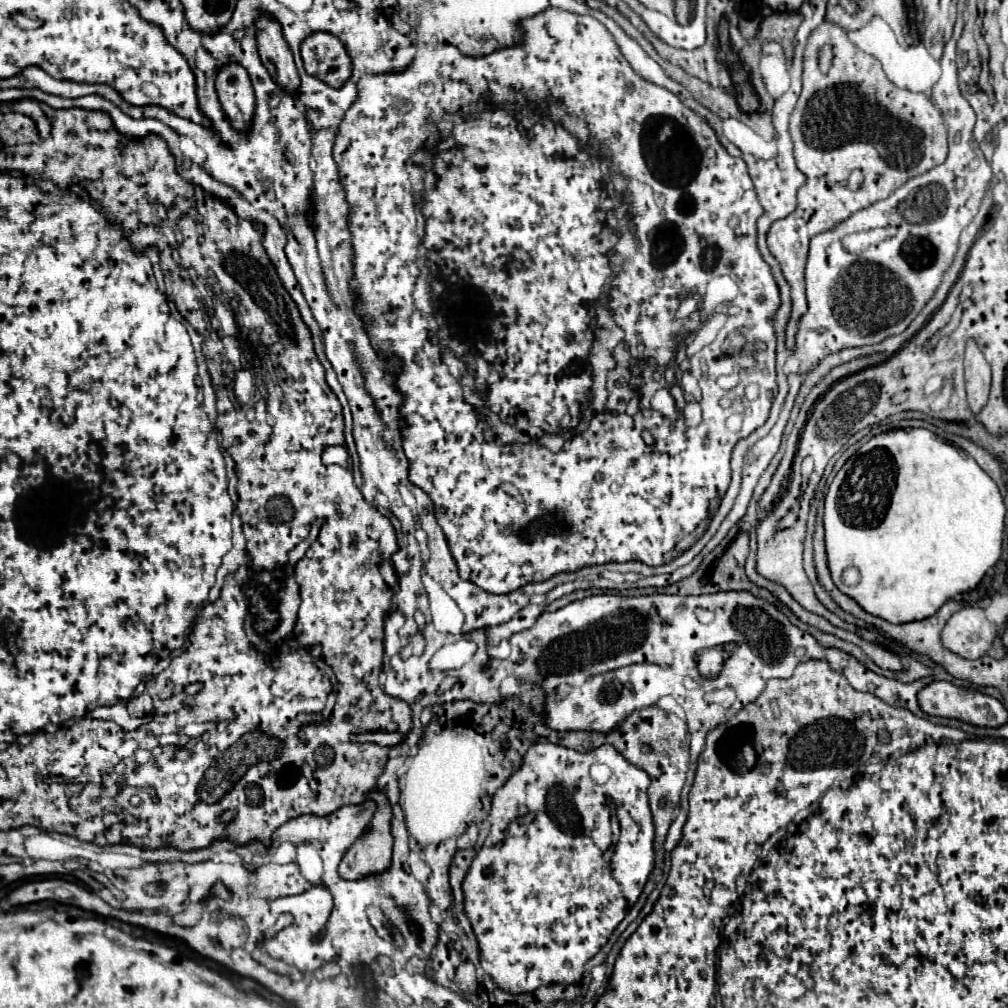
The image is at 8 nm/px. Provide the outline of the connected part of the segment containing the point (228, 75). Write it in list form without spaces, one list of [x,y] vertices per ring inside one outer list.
[[[240,63],[220,67],[216,75],[216,91],[232,127],[238,131],[248,129],[254,113],[254,91],[248,71]]]

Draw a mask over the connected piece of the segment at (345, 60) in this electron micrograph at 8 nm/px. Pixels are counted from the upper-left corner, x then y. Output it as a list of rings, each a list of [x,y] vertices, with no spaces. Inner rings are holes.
[[[316,31],[302,41],[300,55],[308,75],[332,85],[342,87],[350,77],[350,57],[344,45],[332,33]]]

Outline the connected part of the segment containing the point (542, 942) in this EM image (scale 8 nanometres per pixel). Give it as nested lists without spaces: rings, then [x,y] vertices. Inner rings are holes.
[[[536,743],[528,749],[522,767],[494,793],[492,809],[488,815],[490,821],[490,835],[484,841],[482,849],[476,853],[476,859],[472,861],[472,867],[468,869],[468,875],[464,877],[464,911],[466,917],[472,923],[472,929],[478,939],[480,947],[480,963],[484,963],[484,971],[494,979],[494,983],[508,991],[508,993],[530,993],[538,987],[546,985],[570,985],[580,981],[584,965],[590,957],[594,957],[602,945],[606,945],[608,937],[616,929],[616,925],[626,917],[628,909],[638,901],[644,883],[648,881],[648,875],[654,869],[654,825],[652,825],[652,813],[648,805],[646,789],[650,785],[650,777],[646,771],[630,765],[612,745],[602,745],[588,753],[578,753],[574,749],[554,745],[554,743]],[[594,763],[602,763],[610,769],[610,777],[606,783],[596,785],[590,777],[590,767]]]

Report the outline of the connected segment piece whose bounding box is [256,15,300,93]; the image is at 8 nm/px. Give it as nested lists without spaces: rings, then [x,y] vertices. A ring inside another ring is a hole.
[[[260,15],[260,19],[256,19],[256,41],[260,59],[272,79],[286,91],[294,93],[300,85],[300,77],[280,23],[276,23],[270,15]]]

